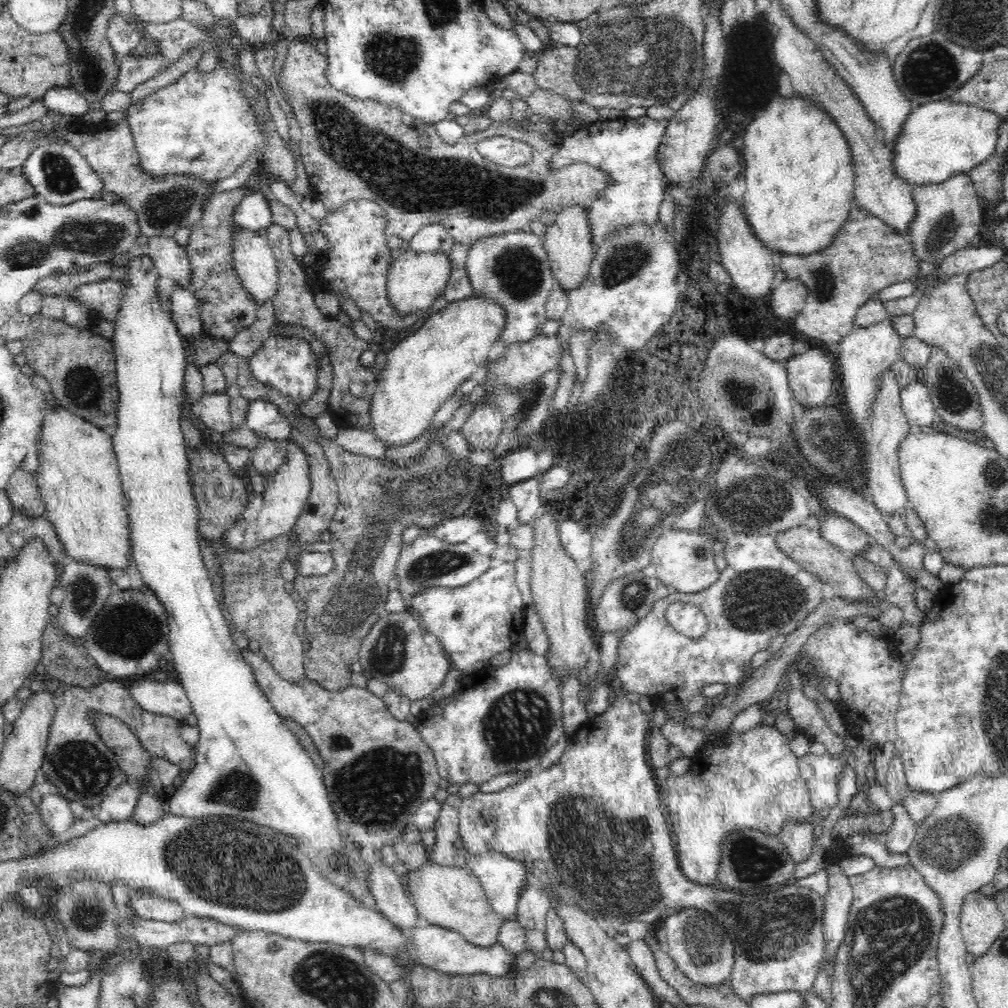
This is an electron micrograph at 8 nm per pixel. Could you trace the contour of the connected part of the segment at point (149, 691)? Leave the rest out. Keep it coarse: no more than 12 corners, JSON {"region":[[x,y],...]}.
{"region":[[172,676],[127,685],[144,710],[179,722],[193,713],[185,688]]}

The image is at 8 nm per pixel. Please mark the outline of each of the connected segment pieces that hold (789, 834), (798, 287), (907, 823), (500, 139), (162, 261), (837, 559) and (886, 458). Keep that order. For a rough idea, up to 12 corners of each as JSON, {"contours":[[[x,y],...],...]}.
{"contours":[[[786,821],[779,839],[796,865],[812,852],[810,821]],[[784,279],[769,294],[780,318],[796,318],[808,298],[808,287]],[[901,802],[895,803],[893,823],[884,834],[890,852],[906,853],[917,824]],[[491,136],[479,154],[498,166],[517,168],[533,159],[526,142]],[[150,237],[160,276],[191,288],[185,248],[173,237]],[[812,524],[778,534],[791,563],[836,597],[883,608],[852,556]],[[892,369],[869,416],[868,487],[883,519],[904,518],[900,442],[913,429]]]}

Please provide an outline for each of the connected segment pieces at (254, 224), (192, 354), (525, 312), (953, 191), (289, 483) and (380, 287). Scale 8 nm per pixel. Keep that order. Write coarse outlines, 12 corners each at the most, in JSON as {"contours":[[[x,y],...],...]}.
{"contours":[[[269,187],[247,188],[233,222],[263,233],[272,223]],[[208,333],[185,339],[187,364],[206,366],[229,350]],[[541,234],[477,239],[473,295],[504,309],[506,346],[543,334],[558,286]],[[968,173],[913,185],[907,236],[923,267],[978,243]],[[302,445],[248,502],[224,542],[240,551],[288,534],[311,494]],[[372,199],[327,211],[324,290],[348,294],[378,326],[417,311],[388,299],[387,216]]]}

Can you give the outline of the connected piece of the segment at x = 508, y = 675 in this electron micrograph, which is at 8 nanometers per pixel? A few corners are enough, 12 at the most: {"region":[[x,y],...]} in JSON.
{"region":[[548,660],[462,676],[416,719],[450,785],[538,769],[562,736]]}

